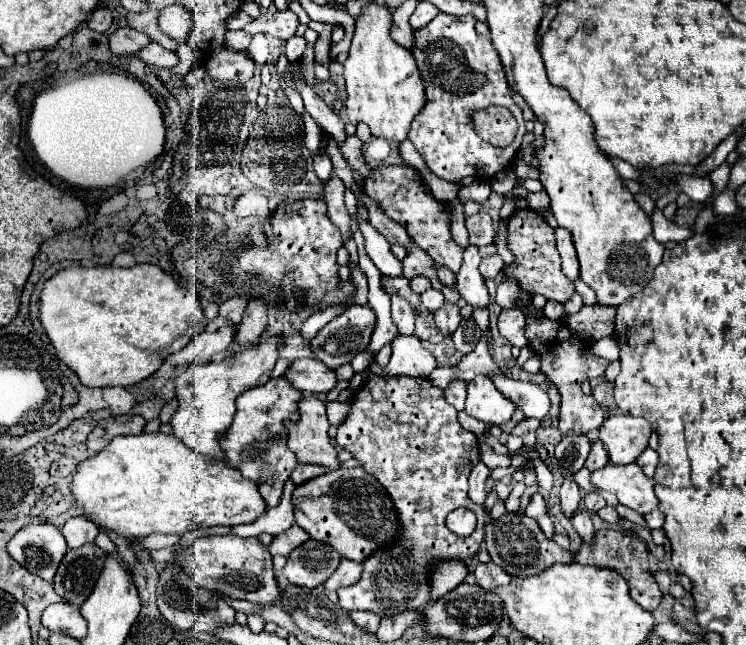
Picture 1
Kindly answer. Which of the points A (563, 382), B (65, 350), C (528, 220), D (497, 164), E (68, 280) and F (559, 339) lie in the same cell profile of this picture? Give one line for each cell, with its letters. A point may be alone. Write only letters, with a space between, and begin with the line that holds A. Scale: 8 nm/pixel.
A F
B E
C
D

